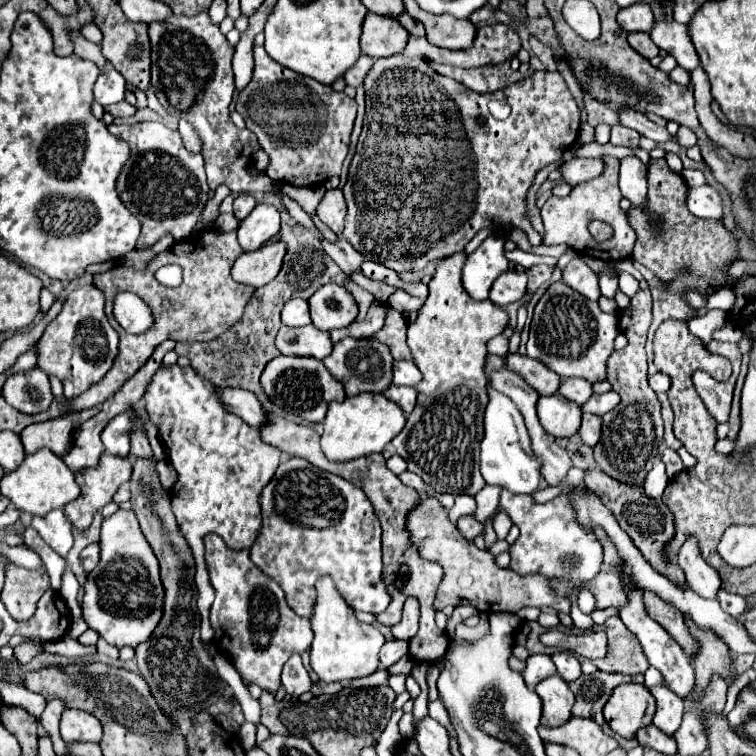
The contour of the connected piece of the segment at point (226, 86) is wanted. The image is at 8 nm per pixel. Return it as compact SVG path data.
M202 11L202 13L198 13L198 15L192 15L192 17L186 17L186 15L170 15L170 17L166 17L164 21L158 21L158 23L152 23L150 27L148 27L148 37L150 37L150 47L152 47L152 91L156 93L156 97L158 97L158 101L162 103L162 107L170 113L170 115L174 115L174 117L182 117L182 119L186 119L188 123L192 123L194 125L194 129L200 133L200 139L202 139L202 157L204 157L204 169L206 169L206 175L208 175L208 185L210 185L210 189L214 191L218 185L228 185L234 193L252 193L252 191L270 191L270 193L278 193L278 195L282 195L276 187L274 187L274 181L272 179L268 179L264 173L258 173L258 175L252 175L250 173L250 169L252 169L252 153L256 151L256 149L260 149L260 145L256 143L256 135L252 135L252 131L248 131L248 129L238 129L234 123L232 123L232 119L230 119L230 101L232 101L232 95L234 95L234 73L232 73L232 55L234 55L234 47L228 43L228 39L220 33L220 27L218 25L214 25L212 21L210 21L210 15L208 15L208 11Z

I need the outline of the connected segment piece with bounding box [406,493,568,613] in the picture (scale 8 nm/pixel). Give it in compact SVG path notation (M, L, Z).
M428 493L420 495L420 501L414 509L410 509L406 517L406 531L410 535L412 545L418 549L420 557L426 561L440 563L444 569L444 577L438 585L434 609L442 611L446 605L472 605L480 613L518 613L522 607L544 607L550 605L556 611L568 613L568 599L556 599L552 591L548 591L548 583L536 575L520 577L510 569L502 569L494 563L494 555L490 551L480 551L472 541L466 541L458 527L450 523L448 509L444 509L438 497Z

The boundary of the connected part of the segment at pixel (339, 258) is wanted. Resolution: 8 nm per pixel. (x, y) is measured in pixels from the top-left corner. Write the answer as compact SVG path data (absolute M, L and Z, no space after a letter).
M322 239L322 249L328 251L328 255L340 265L340 269L350 275L352 271L356 271L360 267L360 263L364 261L364 257L346 241L346 239L338 239L336 243L330 243L326 239Z

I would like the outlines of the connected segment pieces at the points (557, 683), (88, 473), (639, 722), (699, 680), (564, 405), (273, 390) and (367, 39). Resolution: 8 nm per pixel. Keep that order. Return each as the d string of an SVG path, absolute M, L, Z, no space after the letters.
M552 675L538 683L536 693L542 699L542 725L560 727L570 719L574 695L564 679Z
M104 451L104 455L100 457L100 463L98 463L96 467L90 467L90 469L84 469L84 471L76 473L76 483L80 485L82 493L80 493L78 499L74 499L72 503L68 503L68 507L64 507L64 511L66 511L68 519L70 519L70 523L72 523L76 529L84 531L84 529L90 527L94 515L96 515L106 503L110 503L112 497L114 497L114 493L118 491L118 487L120 487L124 481L130 479L130 475L132 475L132 465L134 465L134 459L110 455L110 453Z
M622 683L612 691L604 705L604 719L614 733L632 739L640 727L652 723L654 711L654 697L644 685Z
M690 617L684 619L692 637L698 641L698 651L690 659L696 673L696 685L700 689L706 689L714 675L720 675L726 681L734 681L736 673L732 669L728 645L714 631L700 631L700 627L696 627Z
M558 393L540 397L536 409L542 427L554 437L572 437L580 427L580 407Z
M280 355L266 365L260 381L262 381L266 395L270 397L270 401L276 407L280 407L292 415L298 415L310 423L324 421L330 401L342 401L346 397L344 387L328 373L324 363L318 359L312 359L312 357L284 357L284 355Z
M376 13L366 15L360 37L362 53L370 55L372 59L390 57L404 51L406 43L408 43L408 31L400 27L398 19Z

